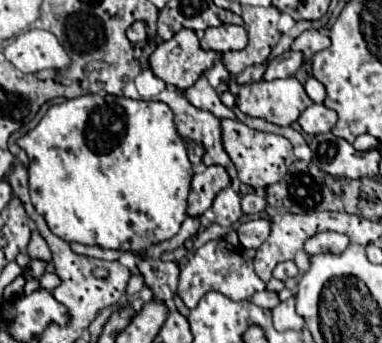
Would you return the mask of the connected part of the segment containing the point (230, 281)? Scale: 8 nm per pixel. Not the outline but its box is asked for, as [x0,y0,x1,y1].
[177,238,265,310]

